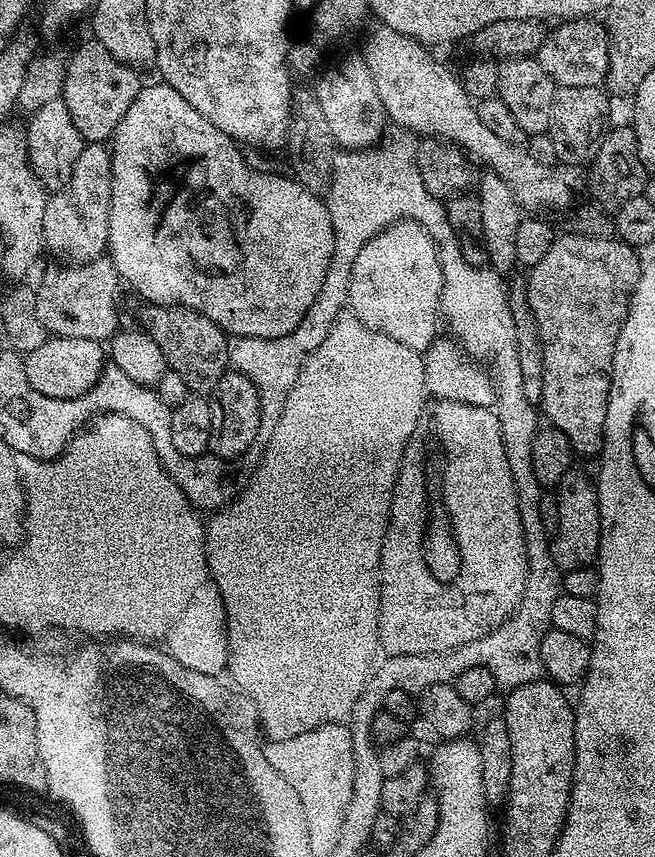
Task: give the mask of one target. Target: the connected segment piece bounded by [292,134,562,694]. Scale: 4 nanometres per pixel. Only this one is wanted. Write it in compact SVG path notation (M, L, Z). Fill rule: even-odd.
M403 135L396 136L393 140L385 139L383 142L370 148L340 150L333 155L332 183L326 189L326 203L328 205L328 213L330 214L330 222L334 226L334 254L330 258L330 266L326 270L326 278L322 278L322 287L318 290L318 298L314 298L310 310L306 310L302 322L298 322L298 326L292 331L296 335L296 340L292 340L292 344L320 344L322 338L326 338L326 334L330 334L330 326L334 322L334 318L338 318L338 314L345 311L348 302L348 279L350 278L350 270L352 269L354 258L358 258L358 250L362 250L362 246L366 242L370 242L370 238L374 238L383 228L388 228L396 220L413 220L418 222L426 230L426 234L430 234L430 238L436 243L436 252L440 255L442 278L444 279L444 289L440 295L440 316L443 323L445 320L448 323L449 330L452 331L450 333L451 339L459 343L465 354L486 365L486 371L492 377L492 386L496 390L494 408L499 415L500 426L504 429L504 449L506 450L506 458L510 462L510 474L514 478L514 486L516 487L516 497L518 498L520 517L524 527L524 545L528 551L528 577L524 587L524 597L520 599L520 607L503 624L499 624L491 634L478 638L474 642L466 642L466 646L458 646L454 650L450 650L448 652L448 660L440 660L440 652L436 652L436 660L432 660L432 664L428 664L428 660L412 660L412 693L419 694L428 691L430 686L448 683L444 678L444 672L448 672L448 676L451 676L453 681L456 681L458 674L462 674L462 670L470 670L470 666L482 666L486 670L490 670L496 679L497 689L511 690L518 686L526 686L530 682L539 680L544 676L542 654L540 653L542 650L542 638L548 633L549 628L552 627L550 613L554 611L554 602L562 595L562 572L561 569L557 568L552 557L550 533L542 526L542 514L538 514L542 489L538 478L534 478L534 466L532 465L532 443L538 431L538 423L536 424L538 412L530 402L526 402L526 398L522 394L522 386L508 386L508 390L504 390L494 364L489 364L490 356L486 357L486 354L490 354L490 352L484 352L484 332L482 332L480 302L468 302L456 281L456 278L460 278L458 274L462 272L462 250L460 249L458 238L448 221L448 210L445 201L441 197L431 196L426 190L416 165L416 144L411 135ZM506 632L508 632L508 654L506 654L506 644L502 642L502 636L506 636ZM516 634L524 634L524 666L520 664L518 672L516 672L516 664L514 664L516 662L516 642L518 642ZM452 660L456 660L456 672L452 672L452 668L448 668L448 664L452 664Z

